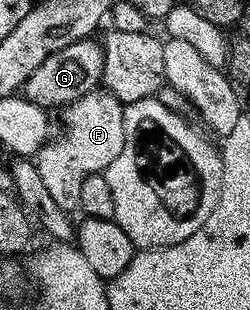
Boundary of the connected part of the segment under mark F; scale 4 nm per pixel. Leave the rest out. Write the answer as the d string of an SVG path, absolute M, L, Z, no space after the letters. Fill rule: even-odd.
M96 92L66 107L61 117L67 125L67 135L51 140L37 155L37 165L45 185L60 208L68 212L79 210L81 188L94 174L106 175L107 169L125 152L125 106L108 92Z

